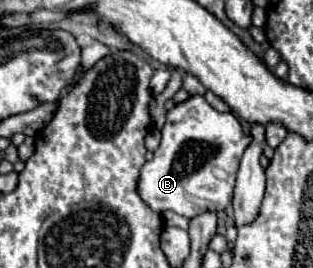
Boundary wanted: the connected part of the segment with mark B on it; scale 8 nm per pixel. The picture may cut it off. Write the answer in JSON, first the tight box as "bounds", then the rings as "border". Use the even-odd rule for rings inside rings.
{"bounds":[138,96,252,218],"border":[[[190,96],[186,102],[176,104],[166,114],[160,146],[154,152],[154,158],[150,162],[146,162],[140,172],[138,192],[140,192],[142,200],[154,212],[172,210],[186,218],[194,218],[204,212],[214,212],[214,214],[222,212],[228,208],[228,204],[232,200],[238,164],[240,164],[244,150],[250,146],[250,142],[252,142],[252,136],[248,132],[244,132],[242,124],[238,122],[238,118],[232,112],[218,112],[204,100],[204,96]]]}

